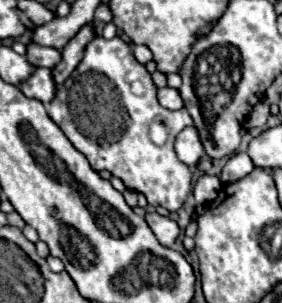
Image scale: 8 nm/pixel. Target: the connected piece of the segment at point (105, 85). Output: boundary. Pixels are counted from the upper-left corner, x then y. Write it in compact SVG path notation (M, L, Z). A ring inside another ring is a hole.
M96 34L90 40L72 80L66 80L56 90L48 106L48 116L74 148L88 158L96 172L108 170L112 176L118 176L126 188L142 192L152 206L164 206L176 212L186 202L192 190L192 172L186 164L180 164L174 152L174 138L192 124L192 118L186 110L172 112L160 108L150 74L136 62L132 48L122 38L106 40ZM158 116L170 120L170 138L164 146L154 146L148 138L148 126Z

